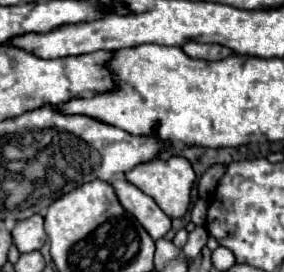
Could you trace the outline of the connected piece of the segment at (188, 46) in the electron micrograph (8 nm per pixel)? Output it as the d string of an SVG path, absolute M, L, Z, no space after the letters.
M195 41L185 43L183 51L193 59L205 59L205 61L219 61L219 59L233 55L233 51L229 47L211 45L211 43L195 43Z

